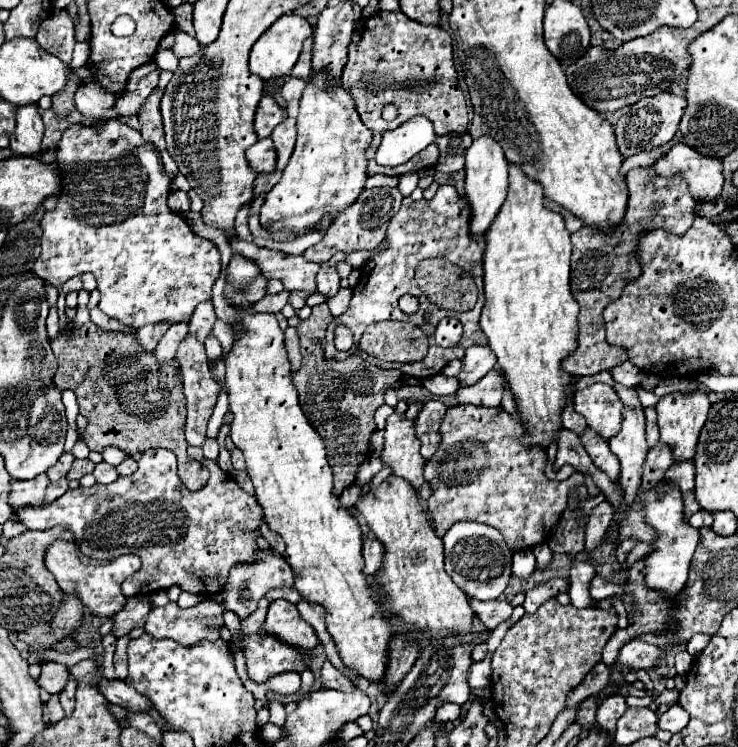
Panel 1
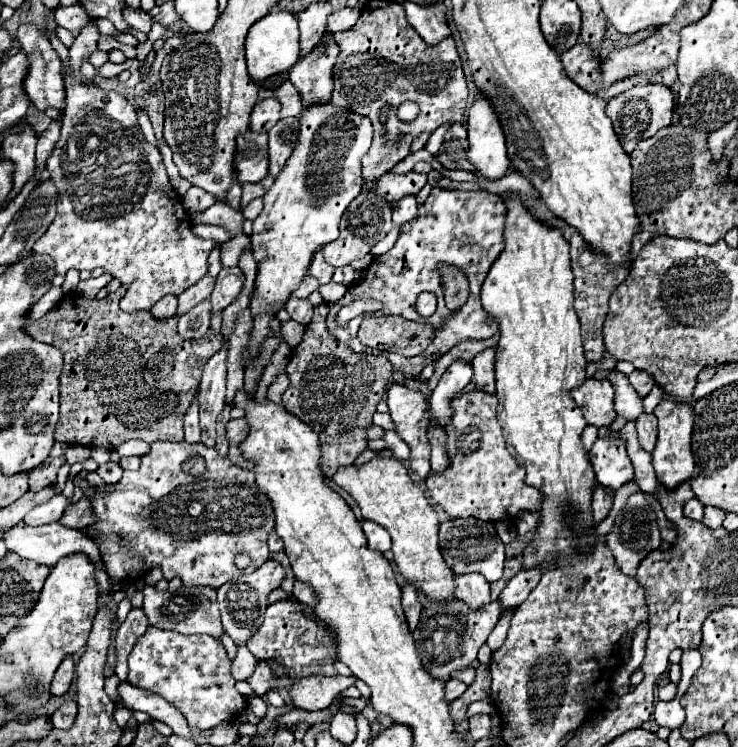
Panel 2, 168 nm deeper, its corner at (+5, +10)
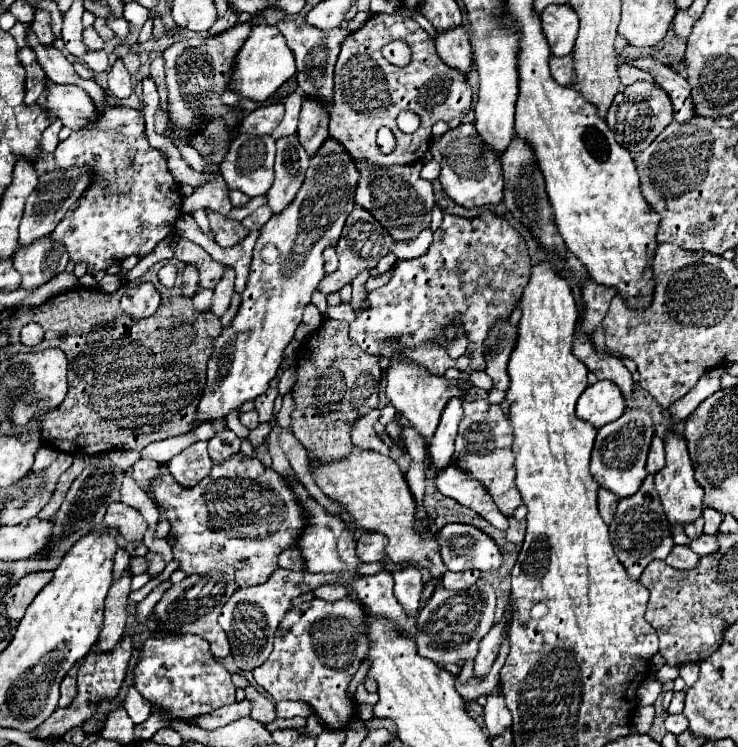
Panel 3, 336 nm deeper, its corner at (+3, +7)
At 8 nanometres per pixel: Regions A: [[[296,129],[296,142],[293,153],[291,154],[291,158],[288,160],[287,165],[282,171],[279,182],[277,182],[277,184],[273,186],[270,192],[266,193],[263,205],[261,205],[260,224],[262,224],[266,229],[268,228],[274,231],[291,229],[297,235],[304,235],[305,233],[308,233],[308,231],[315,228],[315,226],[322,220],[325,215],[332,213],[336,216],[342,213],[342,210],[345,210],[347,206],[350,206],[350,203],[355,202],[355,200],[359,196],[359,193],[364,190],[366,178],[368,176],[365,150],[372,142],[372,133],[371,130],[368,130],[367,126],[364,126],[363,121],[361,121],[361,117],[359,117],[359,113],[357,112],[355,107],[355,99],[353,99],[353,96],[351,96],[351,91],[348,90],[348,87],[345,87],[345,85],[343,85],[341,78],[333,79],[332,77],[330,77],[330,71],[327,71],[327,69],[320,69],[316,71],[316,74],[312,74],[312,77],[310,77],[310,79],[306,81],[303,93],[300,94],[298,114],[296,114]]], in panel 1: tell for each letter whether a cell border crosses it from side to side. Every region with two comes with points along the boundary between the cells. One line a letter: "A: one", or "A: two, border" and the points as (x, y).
A: one

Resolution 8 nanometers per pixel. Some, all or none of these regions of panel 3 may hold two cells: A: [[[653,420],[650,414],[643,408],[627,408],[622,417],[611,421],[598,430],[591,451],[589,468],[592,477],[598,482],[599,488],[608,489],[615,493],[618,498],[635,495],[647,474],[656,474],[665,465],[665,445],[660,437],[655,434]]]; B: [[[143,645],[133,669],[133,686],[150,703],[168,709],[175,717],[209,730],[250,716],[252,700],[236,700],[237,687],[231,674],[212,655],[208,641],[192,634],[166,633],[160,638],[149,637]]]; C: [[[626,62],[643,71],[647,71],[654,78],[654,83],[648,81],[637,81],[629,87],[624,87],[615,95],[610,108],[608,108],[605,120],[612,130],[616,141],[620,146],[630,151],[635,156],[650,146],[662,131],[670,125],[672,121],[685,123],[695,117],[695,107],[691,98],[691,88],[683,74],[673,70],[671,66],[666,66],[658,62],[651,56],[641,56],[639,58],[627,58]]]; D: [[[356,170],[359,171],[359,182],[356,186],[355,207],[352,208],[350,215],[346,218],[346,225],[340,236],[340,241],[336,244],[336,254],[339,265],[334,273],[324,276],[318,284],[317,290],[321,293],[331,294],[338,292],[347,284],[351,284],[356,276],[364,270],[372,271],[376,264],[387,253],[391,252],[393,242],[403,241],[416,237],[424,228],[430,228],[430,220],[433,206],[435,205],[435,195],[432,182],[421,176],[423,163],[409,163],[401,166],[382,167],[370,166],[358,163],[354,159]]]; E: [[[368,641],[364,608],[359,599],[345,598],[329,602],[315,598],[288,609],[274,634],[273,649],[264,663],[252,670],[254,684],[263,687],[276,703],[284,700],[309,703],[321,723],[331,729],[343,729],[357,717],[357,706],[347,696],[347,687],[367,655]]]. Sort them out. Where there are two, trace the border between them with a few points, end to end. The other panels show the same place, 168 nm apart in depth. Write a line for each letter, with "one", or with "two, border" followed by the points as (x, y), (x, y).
A: two, border (655, 434), (650, 439), (646, 455), (644, 467), (647, 473)
B: two, border (236, 701), (223, 704), (192, 721)
C: two, border (654, 82), (671, 101), (673, 118), (675, 120)
D: two, border (355, 204), (357, 203), (365, 208), (388, 231), (394, 241)
E: one

